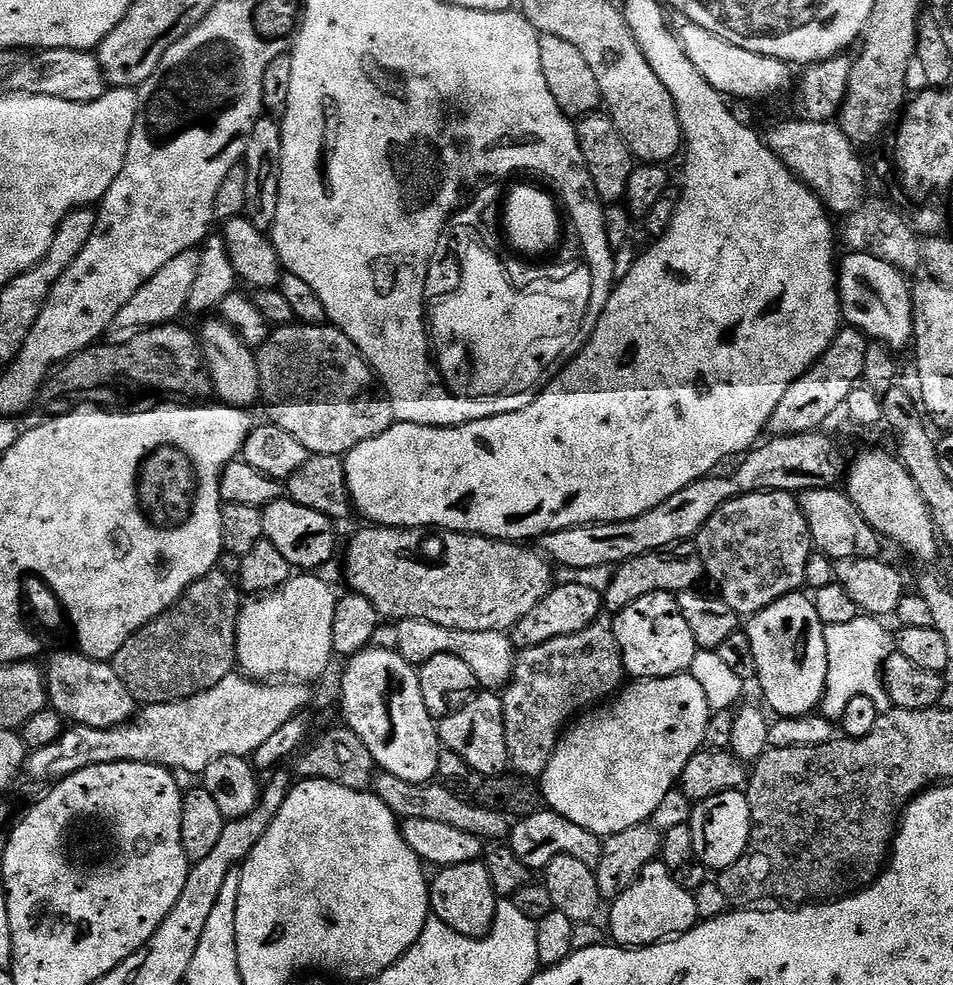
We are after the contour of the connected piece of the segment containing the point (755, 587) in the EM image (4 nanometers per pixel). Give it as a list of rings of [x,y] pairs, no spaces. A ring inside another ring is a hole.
[[[755,492],[750,496],[740,496],[736,500],[726,502],[714,514],[714,518],[710,518],[710,522],[706,522],[706,526],[702,526],[702,530],[694,537],[694,545],[696,544],[695,555],[700,561],[700,567],[703,575],[708,576],[710,583],[716,587],[715,595],[722,602],[726,602],[726,606],[730,606],[730,610],[734,610],[737,616],[741,618],[751,618],[757,616],[766,606],[770,606],[774,602],[778,602],[784,596],[788,596],[791,592],[800,592],[805,587],[806,566],[814,555],[814,545],[812,543],[812,535],[806,526],[806,518],[800,509],[800,501],[793,493],[790,492]]]

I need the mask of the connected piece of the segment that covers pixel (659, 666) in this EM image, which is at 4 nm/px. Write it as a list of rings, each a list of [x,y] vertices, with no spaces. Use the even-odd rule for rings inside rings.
[[[673,593],[646,594],[646,598],[638,598],[638,602],[626,606],[626,610],[615,613],[613,620],[616,621],[611,621],[610,627],[616,639],[616,650],[620,653],[620,663],[633,681],[661,680],[691,669],[698,649]]]

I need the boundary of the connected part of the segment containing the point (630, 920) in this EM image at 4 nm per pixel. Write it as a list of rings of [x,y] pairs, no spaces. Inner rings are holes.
[[[653,862],[644,867],[644,873],[628,887],[617,900],[611,901],[612,913],[608,916],[608,928],[621,948],[648,948],[652,944],[663,944],[696,927],[700,915],[696,909],[696,897],[689,889],[678,886],[662,862]]]

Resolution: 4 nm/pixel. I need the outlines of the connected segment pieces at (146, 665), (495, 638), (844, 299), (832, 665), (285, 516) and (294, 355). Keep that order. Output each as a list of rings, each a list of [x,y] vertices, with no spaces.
[[[213,570],[194,582],[180,595],[165,612],[158,614],[142,630],[138,630],[114,654],[110,661],[118,682],[128,691],[137,705],[169,704],[209,692],[222,678],[233,675],[237,667],[236,662],[236,625],[234,612],[228,609],[228,580],[220,573]]]
[[[401,620],[395,628],[395,651],[408,664],[419,666],[438,655],[453,655],[470,668],[477,685],[484,690],[503,689],[512,677],[514,649],[511,639],[503,632],[452,632],[449,628],[428,624],[425,620]]]
[[[841,271],[838,276],[843,323],[857,332],[863,332],[869,341],[889,350],[904,348],[907,344],[909,347],[913,343],[912,292],[899,278],[901,279],[899,275],[892,274],[888,280],[888,288],[875,292],[862,277],[855,276],[852,272]]]
[[[858,618],[854,622],[846,622],[843,626],[824,628],[824,645],[828,659],[828,673],[824,697],[820,700],[819,711],[832,722],[839,721],[842,710],[850,703],[850,698],[869,696],[880,702],[886,693],[882,683],[882,669],[890,654],[890,636],[876,618]]]
[[[287,498],[267,504],[260,513],[263,539],[273,548],[275,555],[292,570],[320,570],[332,559],[336,552],[336,532],[333,521],[318,514],[316,510],[306,510]]]
[[[300,322],[277,327],[269,335],[266,343],[255,349],[254,379],[258,385],[259,399],[264,399],[264,404],[268,407],[268,416],[272,419],[269,421],[275,427],[297,439],[311,455],[343,458],[350,450],[354,450],[354,446],[370,438],[378,438],[378,434],[392,427],[394,417],[389,401],[382,398],[379,391],[376,393],[372,389],[374,373],[365,364],[359,352],[353,349],[352,343],[337,328],[323,327],[307,328]]]

